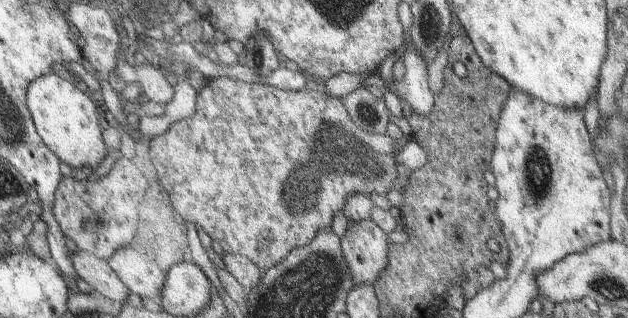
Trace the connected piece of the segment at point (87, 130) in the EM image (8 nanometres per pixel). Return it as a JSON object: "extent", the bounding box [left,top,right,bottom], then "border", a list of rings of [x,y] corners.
{"extent":[28,73,107,170],"border":[[[49,73],[35,79],[28,90],[28,106],[35,126],[43,140],[59,158],[72,168],[92,166],[95,170],[97,164],[107,156],[105,140],[103,140],[103,113],[97,108],[89,92],[81,88],[77,90],[71,80],[63,78],[57,73]]]}

